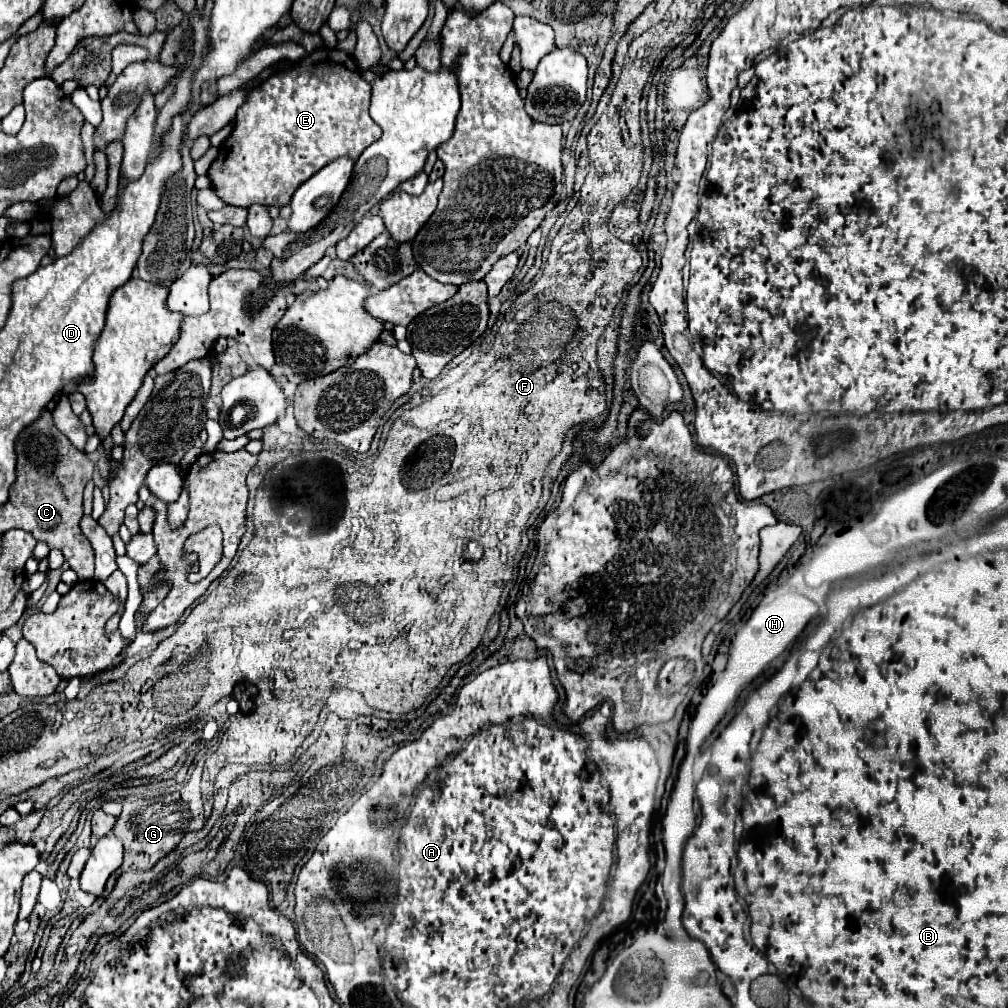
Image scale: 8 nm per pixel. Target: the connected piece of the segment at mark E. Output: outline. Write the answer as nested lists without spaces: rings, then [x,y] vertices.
[[[322,48],[308,54],[292,70],[272,74],[250,92],[250,100],[238,110],[232,134],[222,142],[218,160],[210,166],[208,178],[216,196],[230,206],[248,208],[252,204],[286,206],[292,194],[312,174],[336,158],[358,158],[382,134],[368,114],[370,84],[358,74],[352,56],[336,48]]]

